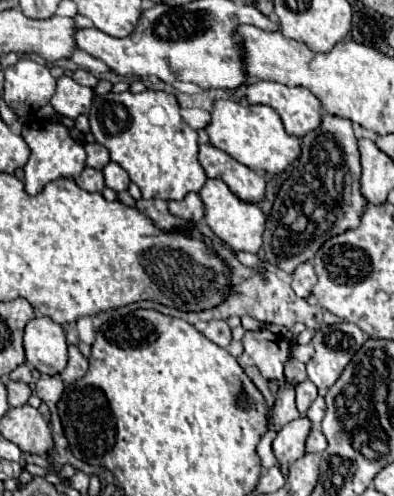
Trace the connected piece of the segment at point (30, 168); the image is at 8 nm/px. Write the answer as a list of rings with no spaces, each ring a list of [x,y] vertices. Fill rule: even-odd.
[[[46,119],[24,123],[22,139],[28,143],[28,147],[32,151],[28,163],[24,165],[24,173],[26,173],[24,185],[26,185],[28,195],[38,195],[44,189],[44,185],[54,179],[60,179],[60,177],[76,179],[82,173],[82,169],[86,167],[84,145],[74,141],[62,123],[52,123]]]

